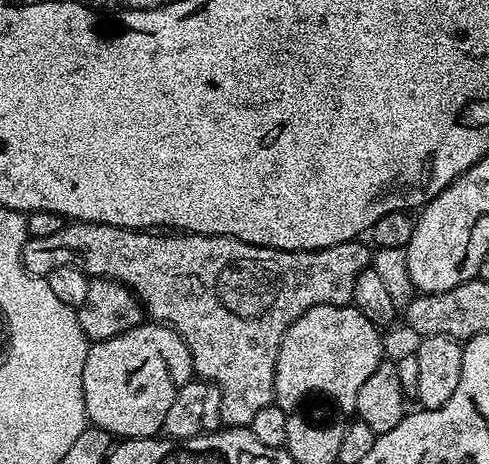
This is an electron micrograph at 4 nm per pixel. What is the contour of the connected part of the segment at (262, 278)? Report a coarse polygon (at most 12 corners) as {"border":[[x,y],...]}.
{"border":[[68,223],[29,237],[184,338],[220,420],[273,404],[278,347],[346,305],[363,240],[278,251]]}

